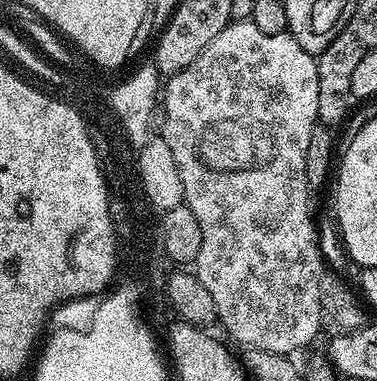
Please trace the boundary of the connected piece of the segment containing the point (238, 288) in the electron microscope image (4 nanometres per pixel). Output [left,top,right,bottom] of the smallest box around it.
[162,20,326,356]

